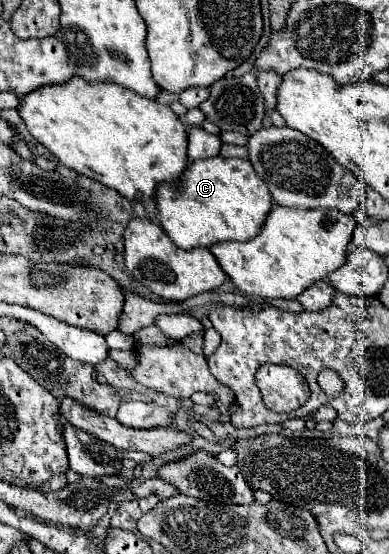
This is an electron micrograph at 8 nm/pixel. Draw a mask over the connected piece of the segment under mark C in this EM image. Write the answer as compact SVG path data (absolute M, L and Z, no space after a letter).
M216 156L192 162L176 188L162 184L156 194L156 204L160 224L172 242L178 248L192 250L226 240L244 242L254 238L262 230L274 200L248 160Z

